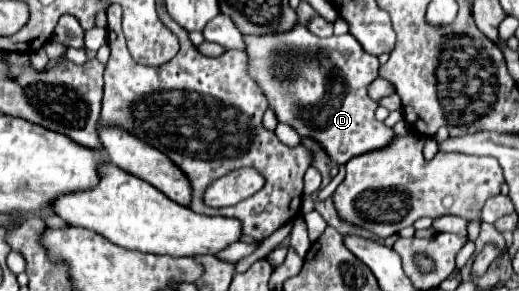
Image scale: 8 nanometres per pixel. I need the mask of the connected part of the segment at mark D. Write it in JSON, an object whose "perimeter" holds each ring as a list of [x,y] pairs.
{"perimeter":[[[298,24],[292,32],[280,36],[246,36],[246,54],[252,60],[252,76],[268,96],[270,108],[274,108],[280,122],[296,128],[300,136],[310,136],[318,140],[330,158],[338,164],[346,164],[350,158],[370,152],[372,148],[384,148],[392,140],[392,128],[384,126],[374,118],[378,104],[368,96],[368,84],[378,76],[378,58],[366,54],[360,42],[350,34],[318,38],[308,28]]]}

